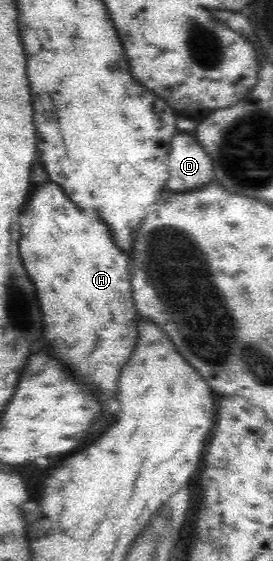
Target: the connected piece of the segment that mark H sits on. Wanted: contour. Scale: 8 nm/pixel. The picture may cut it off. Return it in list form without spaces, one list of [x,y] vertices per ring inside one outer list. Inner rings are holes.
[[[52,180],[36,187],[29,204],[25,204],[19,217],[19,229],[22,231],[19,253],[40,297],[44,313],[44,335],[54,353],[62,357],[64,365],[68,365],[78,379],[86,381],[90,387],[96,387],[106,405],[108,399],[114,399],[120,369],[134,353],[139,335],[136,329],[138,315],[128,273],[128,255],[116,245],[108,225],[100,217],[84,215],[76,202],[72,202],[66,192]]]

